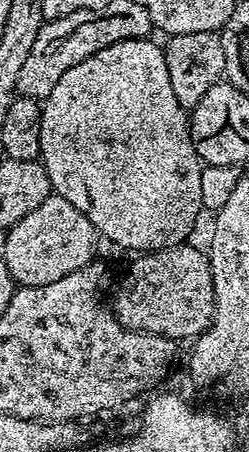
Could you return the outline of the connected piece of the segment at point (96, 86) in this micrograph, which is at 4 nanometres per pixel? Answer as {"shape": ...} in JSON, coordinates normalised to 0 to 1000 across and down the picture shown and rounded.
{"shape":[[[618,86],[506,88],[470,93],[261,155],[245,164],[245,181],[213,190],[213,199],[169,223],[157,268],[165,270],[165,332],[157,334],[173,374],[197,385],[205,423],[225,434],[253,434],[357,491],[373,491],[386,515],[494,549],[530,549],[530,560],[570,562],[578,558],[635,558],[643,549],[687,549],[699,540],[731,540],[755,529],[751,522],[783,504],[783,485],[807,471],[807,385],[815,372],[783,325],[767,312],[767,285],[759,281],[755,250],[711,226],[711,208],[695,208],[695,190],[679,190],[679,159],[663,146],[663,119],[643,100],[618,97]]]}

